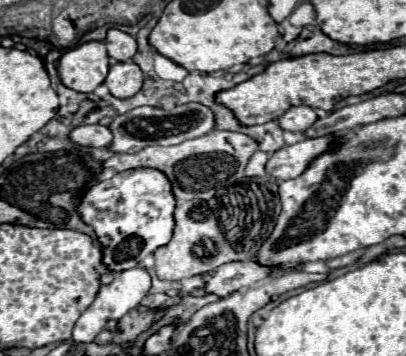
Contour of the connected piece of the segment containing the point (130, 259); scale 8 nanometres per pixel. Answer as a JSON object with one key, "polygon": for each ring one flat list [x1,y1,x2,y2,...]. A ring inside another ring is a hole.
{"polygon":[[137,168,119,172,111,180,91,186,77,210,81,218,93,226,103,246,103,262,111,272,135,268,147,254,165,246,173,236,175,198,169,178,165,178,161,170]]}

